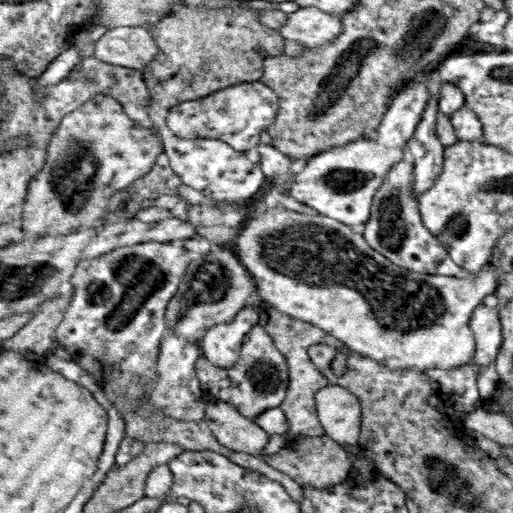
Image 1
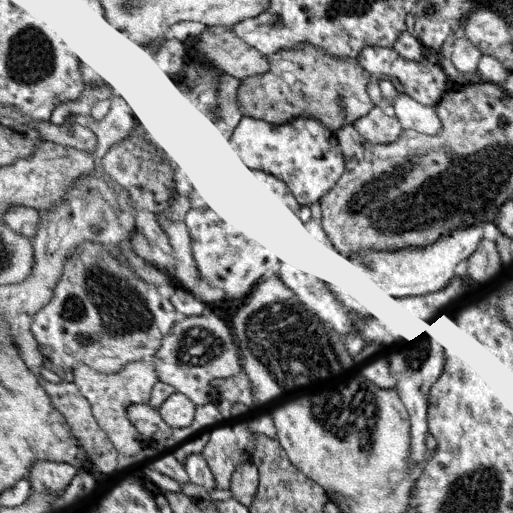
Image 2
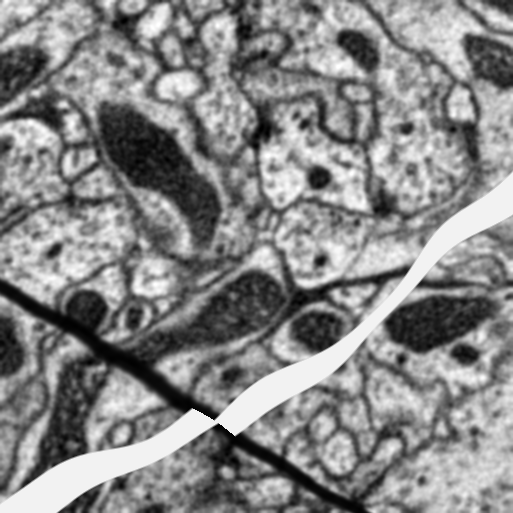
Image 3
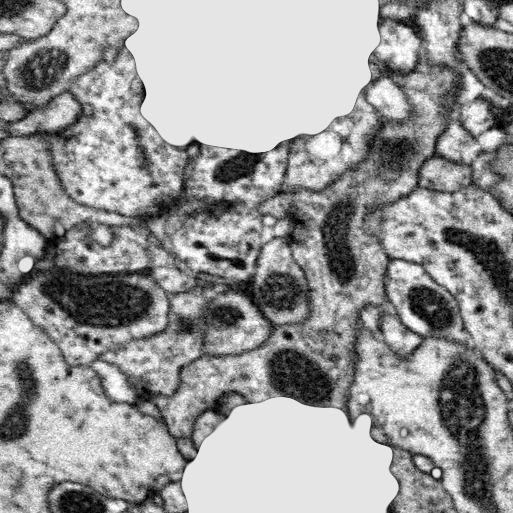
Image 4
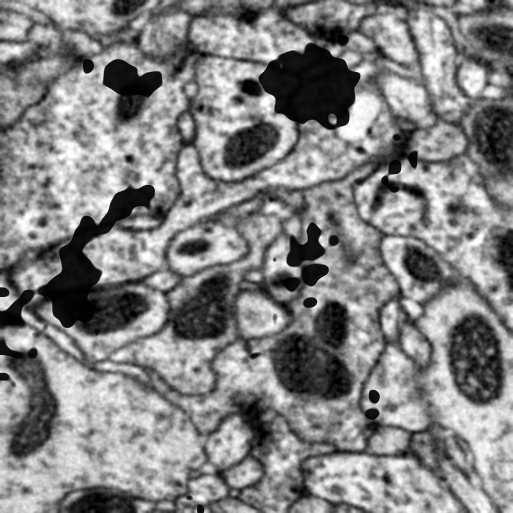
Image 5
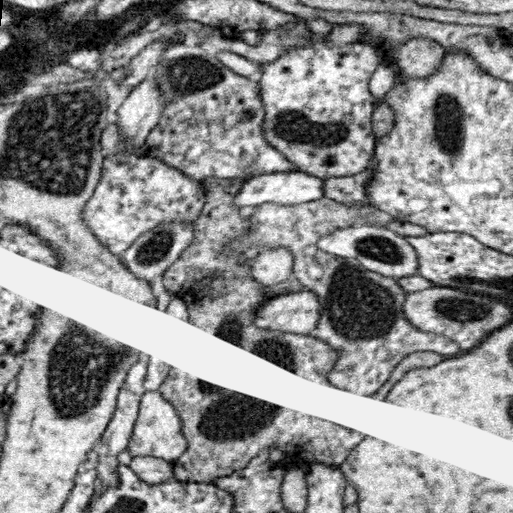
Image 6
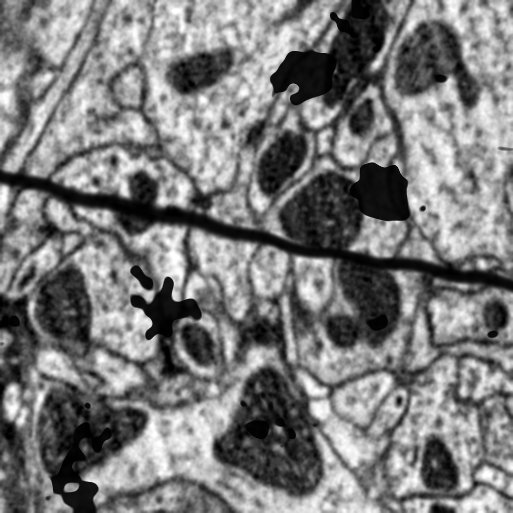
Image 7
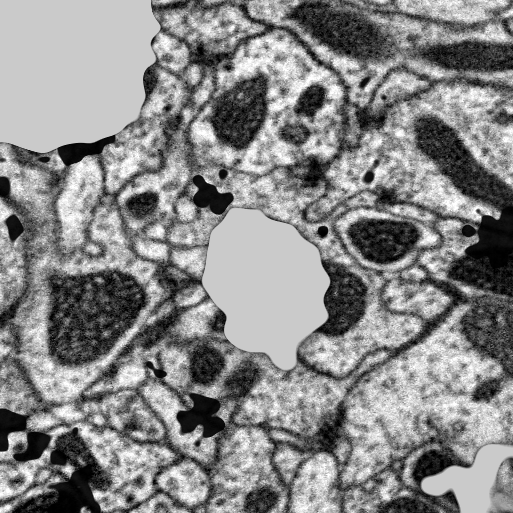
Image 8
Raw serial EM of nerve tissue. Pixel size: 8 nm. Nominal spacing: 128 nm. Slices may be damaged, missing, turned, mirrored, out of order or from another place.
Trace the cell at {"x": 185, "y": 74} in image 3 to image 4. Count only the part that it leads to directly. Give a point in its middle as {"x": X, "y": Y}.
{"x": 385, "y": 93}

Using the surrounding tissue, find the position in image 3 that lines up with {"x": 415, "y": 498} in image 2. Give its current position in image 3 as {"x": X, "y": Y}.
{"x": 50, "y": 393}

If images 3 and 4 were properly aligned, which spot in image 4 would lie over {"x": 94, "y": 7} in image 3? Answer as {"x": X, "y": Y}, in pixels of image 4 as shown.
{"x": 446, "y": 16}

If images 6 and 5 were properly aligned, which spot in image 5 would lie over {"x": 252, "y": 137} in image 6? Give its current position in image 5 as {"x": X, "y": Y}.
{"x": 313, "y": 143}

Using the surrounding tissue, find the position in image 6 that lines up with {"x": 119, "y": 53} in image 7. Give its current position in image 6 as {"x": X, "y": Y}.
{"x": 461, "y": 58}

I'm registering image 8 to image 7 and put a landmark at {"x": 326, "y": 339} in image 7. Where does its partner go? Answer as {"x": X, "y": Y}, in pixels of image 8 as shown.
{"x": 188, "y": 338}

